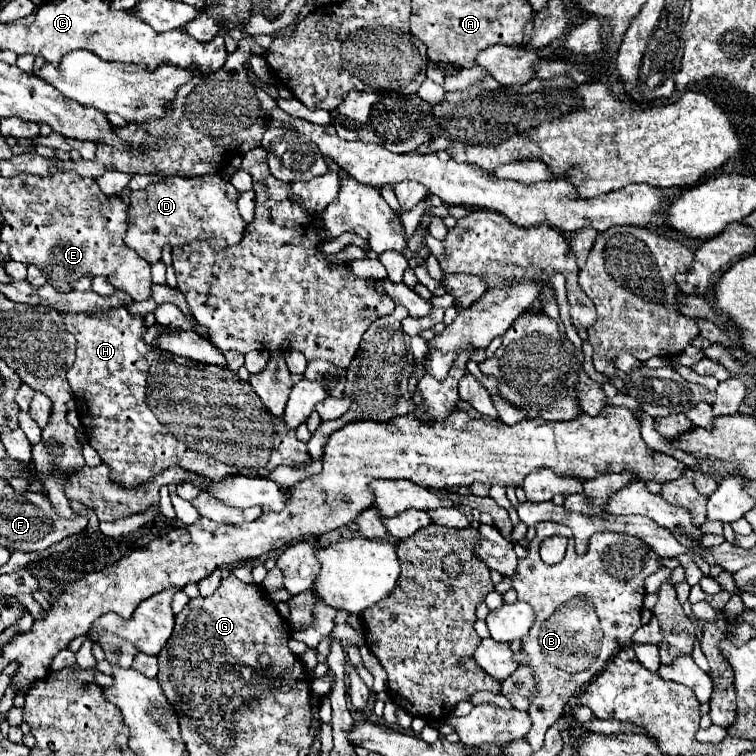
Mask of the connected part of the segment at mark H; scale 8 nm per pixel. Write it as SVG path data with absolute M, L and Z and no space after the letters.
M117 306L97 312L65 312L63 318L69 332L77 338L77 360L67 372L77 412L87 430L89 444L111 468L115 482L139 486L173 464L209 480L219 480L227 464L255 472L263 470L261 474L265 474L281 464L295 466L311 460L307 444L295 436L295 430L289 430L283 418L265 410L251 384L235 372L219 366L203 366L185 356L149 346L143 340L147 332L143 316L131 314L125 306Z

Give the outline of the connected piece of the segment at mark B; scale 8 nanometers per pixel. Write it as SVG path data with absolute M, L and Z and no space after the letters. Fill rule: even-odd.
M539 522L535 526L537 534L533 542L529 544L529 556L523 558L517 566L517 578L513 578L513 588L517 592L517 598L523 602L529 602L535 608L535 622L529 630L529 634L523 638L523 650L529 654L529 666L535 672L537 678L537 696L531 700L529 716L533 720L531 732L525 736L529 746L533 750L539 750L543 746L543 738L549 726L553 726L561 716L565 706L587 686L601 668L623 648L631 646L633 632L641 626L641 610L645 600L645 578L655 574L663 568L659 556L639 538L629 534L617 534L617 532L601 532L593 534L589 540L589 548L585 556L577 556L571 544L571 530L563 524L555 522ZM549 536L567 536L569 546L565 558L549 566L539 556L539 546Z

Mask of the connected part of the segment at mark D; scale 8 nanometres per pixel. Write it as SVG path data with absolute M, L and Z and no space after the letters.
M219 174L195 178L161 178L157 186L131 194L125 244L137 250L137 254L147 262L161 260L161 248L165 244L183 246L193 240L209 240L215 250L233 246L243 238L247 226L237 210L237 200L239 192Z

